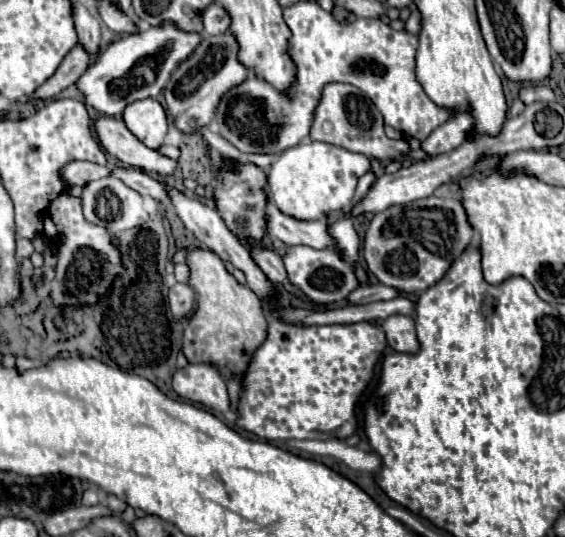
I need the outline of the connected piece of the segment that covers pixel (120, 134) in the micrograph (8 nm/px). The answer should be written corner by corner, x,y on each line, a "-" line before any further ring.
97,117
93,129
101,147
121,163
143,169
147,173
157,173
161,177
173,175
177,161
145,147
119,117

